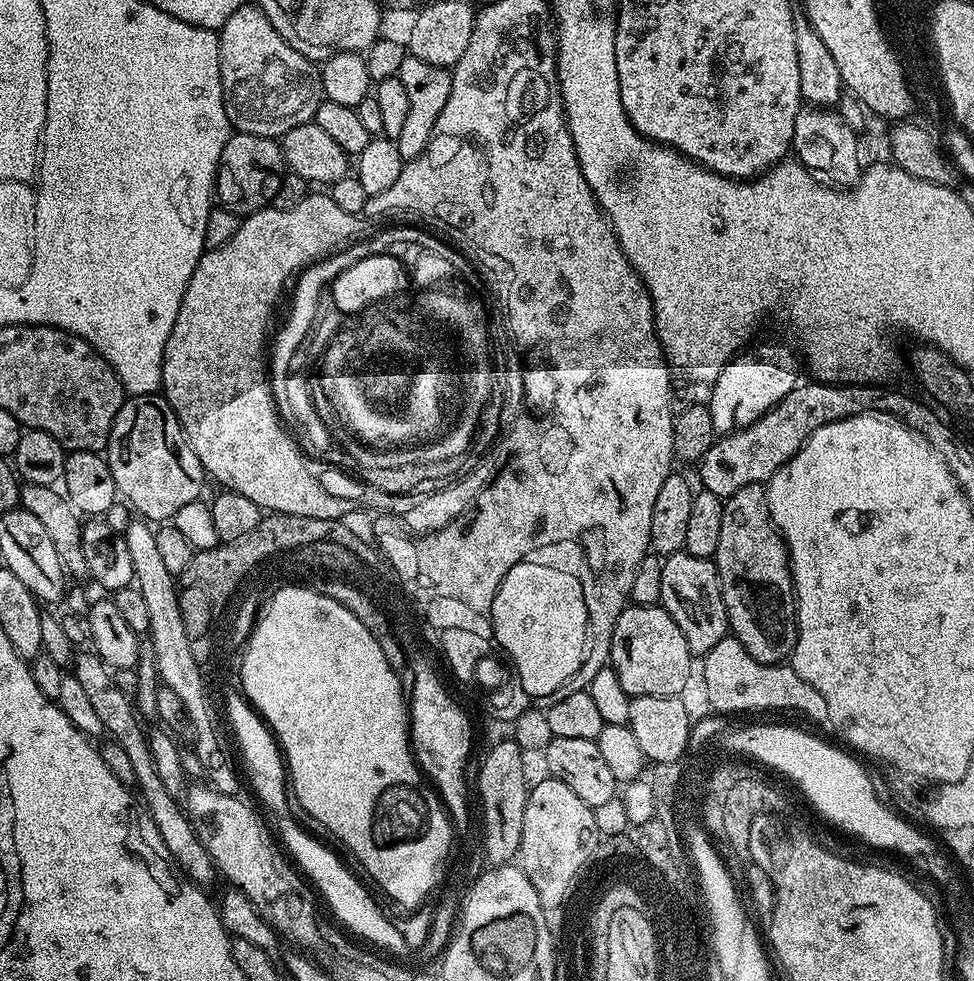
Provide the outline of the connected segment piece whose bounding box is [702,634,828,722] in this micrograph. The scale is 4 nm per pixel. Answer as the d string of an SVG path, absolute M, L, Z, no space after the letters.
M729 634L714 646L702 658L704 664L704 692L708 700L720 714L726 712L801 712L808 720L827 721L826 698L810 686L810 682L802 682L791 666L784 664L763 664L754 658Z

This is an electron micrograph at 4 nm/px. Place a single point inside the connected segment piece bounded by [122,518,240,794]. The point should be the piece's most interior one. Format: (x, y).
(176, 668)

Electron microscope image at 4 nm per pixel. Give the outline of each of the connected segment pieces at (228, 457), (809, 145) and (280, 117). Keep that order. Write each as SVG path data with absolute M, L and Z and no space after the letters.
M316 190L311 194L302 198L302 202L298 202L293 208L277 208L269 206L261 208L259 212L253 212L245 215L241 219L238 226L238 234L234 234L234 238L230 238L230 242L226 242L226 246L218 246L217 248L209 248L201 256L198 266L194 270L194 274L190 278L190 282L184 291L182 302L178 306L178 318L174 318L174 330L170 330L170 338L166 342L166 350L164 351L164 361L162 362L162 382L160 383L162 395L170 402L170 406L174 410L174 414L178 418L178 422L184 431L184 437L188 440L188 444L194 450L194 454L198 454L198 462L203 466L205 473L209 477L212 476L220 483L221 489L237 492L250 498L250 502L254 502L262 510L269 513L280 513L282 515L306 515L309 518L324 518L343 520L346 514L353 510L353 501L346 498L334 497L326 492L319 475L312 472L313 465L307 456L300 451L298 445L290 435L289 429L281 421L281 415L277 411L275 398L271 390L271 382L269 380L269 369L266 367L266 342L269 339L270 330L268 332L268 319L272 316L272 307L276 304L276 299L280 296L280 291L284 288L284 283L288 279L291 281L301 270L317 261L325 260L328 257L343 251L350 244L359 241L365 235L365 221L359 215L354 213L346 213L338 206L337 202L332 200L331 195Z
M804 106L801 107L798 118L794 118L791 151L795 159L825 185L844 190L855 185L862 171L860 144L856 140L859 140L858 133L847 126L836 110Z
M245 2L218 35L223 105L235 131L277 139L315 117L324 99L320 68L278 34L259 5Z

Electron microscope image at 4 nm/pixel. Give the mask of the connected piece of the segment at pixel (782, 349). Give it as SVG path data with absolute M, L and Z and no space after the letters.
M755 344L729 360L718 378L711 381L712 397L707 397L706 403L717 434L736 432L758 422L762 414L778 406L778 402L782 402L782 398L801 383L802 360L795 351L792 353L784 344Z

